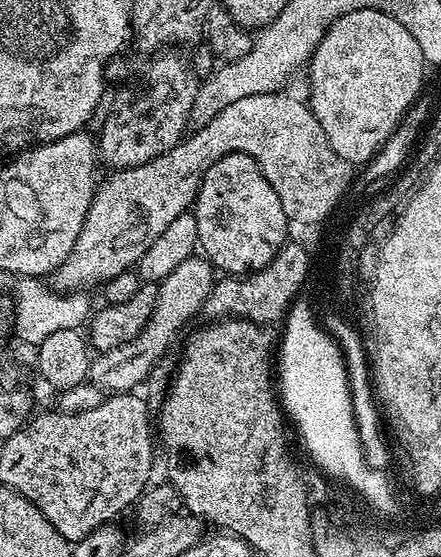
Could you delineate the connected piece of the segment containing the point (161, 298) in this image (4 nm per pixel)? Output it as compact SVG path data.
M192 256L181 262L171 274L160 281L156 289L154 314L142 332L133 341L94 357L88 374L89 380L107 392L134 391L137 388L135 386L150 374L183 326L202 311L204 300L208 298L214 283L215 270L209 260L201 256Z

